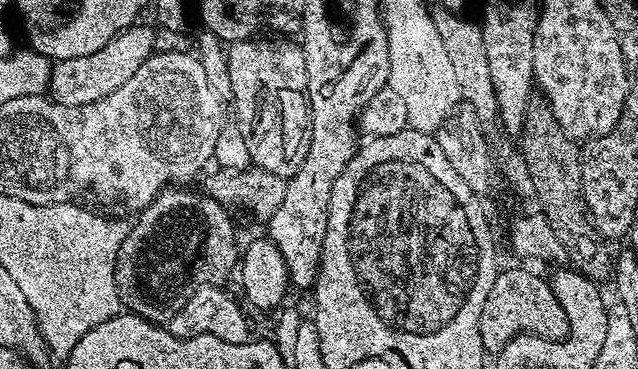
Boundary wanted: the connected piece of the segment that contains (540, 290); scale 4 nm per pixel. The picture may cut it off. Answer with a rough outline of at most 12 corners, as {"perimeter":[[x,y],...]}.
{"perimeter":[[499,273],[482,318],[500,343],[571,331],[550,280]]}

